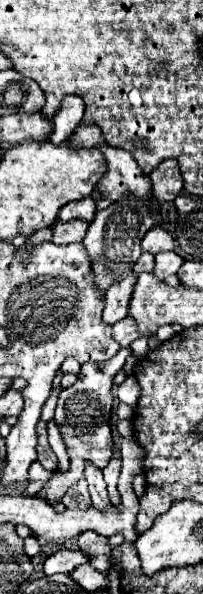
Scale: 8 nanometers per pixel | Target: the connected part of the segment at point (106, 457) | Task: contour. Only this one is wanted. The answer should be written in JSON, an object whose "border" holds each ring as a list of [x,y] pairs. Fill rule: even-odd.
{"border":[[[121,348],[111,360],[107,362],[85,362],[81,364],[79,378],[73,386],[61,390],[59,404],[55,410],[55,422],[63,434],[63,442],[67,446],[67,452],[71,456],[71,468],[69,472],[53,472],[53,478],[45,484],[45,488],[37,494],[39,498],[49,500],[61,500],[63,492],[69,488],[69,484],[83,478],[85,460],[91,464],[97,464],[97,468],[105,468],[113,454],[113,436],[111,436],[111,388],[113,388],[113,376],[123,368],[127,358],[131,356],[131,348]]]}

